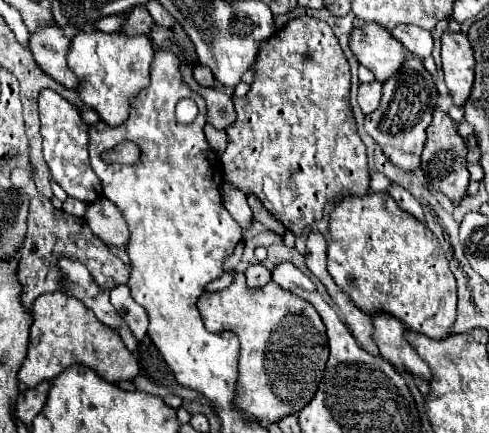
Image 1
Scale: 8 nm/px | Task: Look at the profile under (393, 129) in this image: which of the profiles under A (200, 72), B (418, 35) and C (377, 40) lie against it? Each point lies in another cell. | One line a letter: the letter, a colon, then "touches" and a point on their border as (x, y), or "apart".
A: apart
B: touches (416, 55)
C: touches (397, 69)

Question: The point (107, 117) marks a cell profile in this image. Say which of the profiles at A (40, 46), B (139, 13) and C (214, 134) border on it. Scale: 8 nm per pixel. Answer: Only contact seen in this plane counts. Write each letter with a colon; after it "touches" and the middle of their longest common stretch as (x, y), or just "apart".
A: touches (68, 65)
B: touches (134, 36)
C: apart

